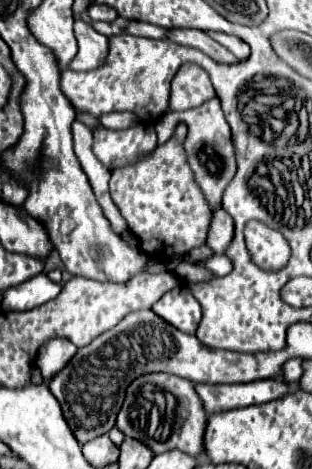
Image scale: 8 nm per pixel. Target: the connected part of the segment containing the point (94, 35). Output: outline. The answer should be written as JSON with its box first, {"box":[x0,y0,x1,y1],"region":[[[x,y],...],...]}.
{"box":[72,19,110,71],"region":[[[76,19],[74,35],[78,39],[78,55],[72,59],[72,71],[94,71],[106,63],[110,51],[110,39],[98,33],[88,21]]]}

